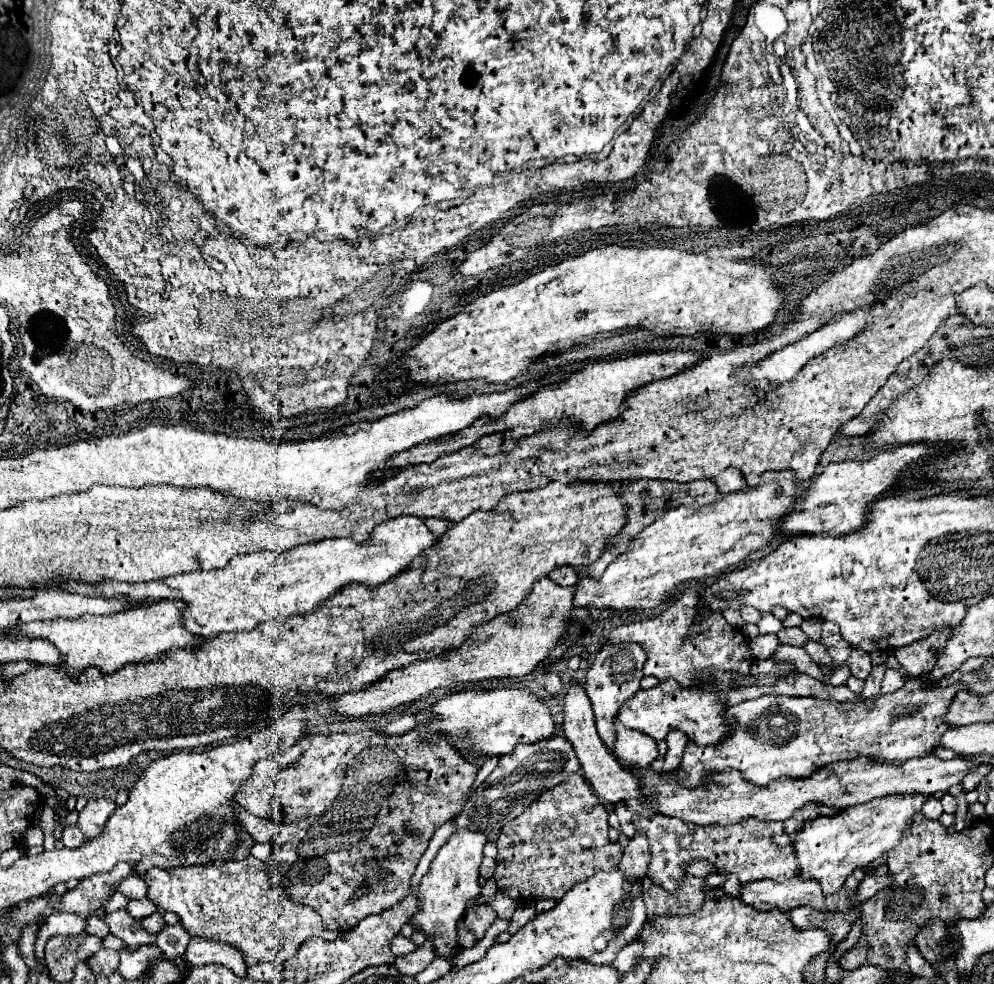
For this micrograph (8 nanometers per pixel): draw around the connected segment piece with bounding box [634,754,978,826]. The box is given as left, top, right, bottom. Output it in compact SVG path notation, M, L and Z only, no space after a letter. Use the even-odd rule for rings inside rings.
M934 754L924 758L906 760L906 764L876 764L872 760L856 758L846 762L834 762L820 770L816 770L808 778L778 778L766 786L748 784L738 770L724 770L714 772L706 786L686 788L674 780L674 776L656 774L654 770L634 770L644 776L644 794L656 794L658 798L658 812L664 816L674 816L684 822L692 824L738 824L750 816L760 820L788 820L794 812L804 808L808 802L820 802L826 806L834 806L838 810L854 804L864 804L874 798L882 798L888 794L936 794L948 792L950 786L962 784L964 778L976 770L978 766L972 760L952 758L940 760Z

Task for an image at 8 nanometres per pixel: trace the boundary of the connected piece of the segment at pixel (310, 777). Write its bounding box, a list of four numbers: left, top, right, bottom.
[268,730,478,932]

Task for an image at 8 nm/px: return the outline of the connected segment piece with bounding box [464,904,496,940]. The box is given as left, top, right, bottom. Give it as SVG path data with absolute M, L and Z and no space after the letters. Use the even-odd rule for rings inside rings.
M482 904L476 908L476 912L468 912L468 916L464 916L464 922L466 922L466 928L480 940L484 936L484 932L490 928L490 924L496 920L496 912Z

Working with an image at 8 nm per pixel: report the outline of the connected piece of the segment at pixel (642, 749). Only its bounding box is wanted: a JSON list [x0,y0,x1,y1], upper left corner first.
[616,724,658,768]

